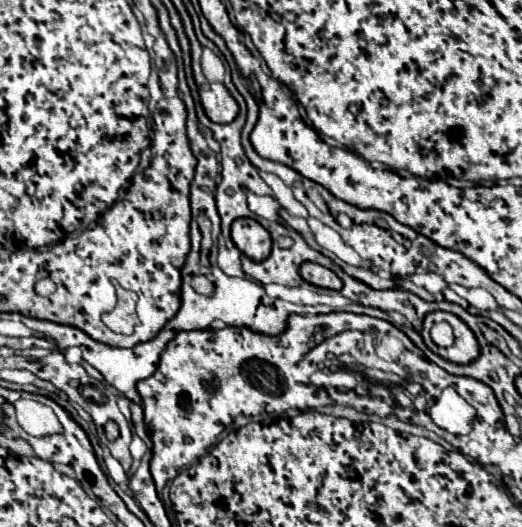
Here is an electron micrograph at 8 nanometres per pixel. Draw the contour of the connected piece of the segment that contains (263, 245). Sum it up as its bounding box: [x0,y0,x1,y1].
[231,219,271,261]

